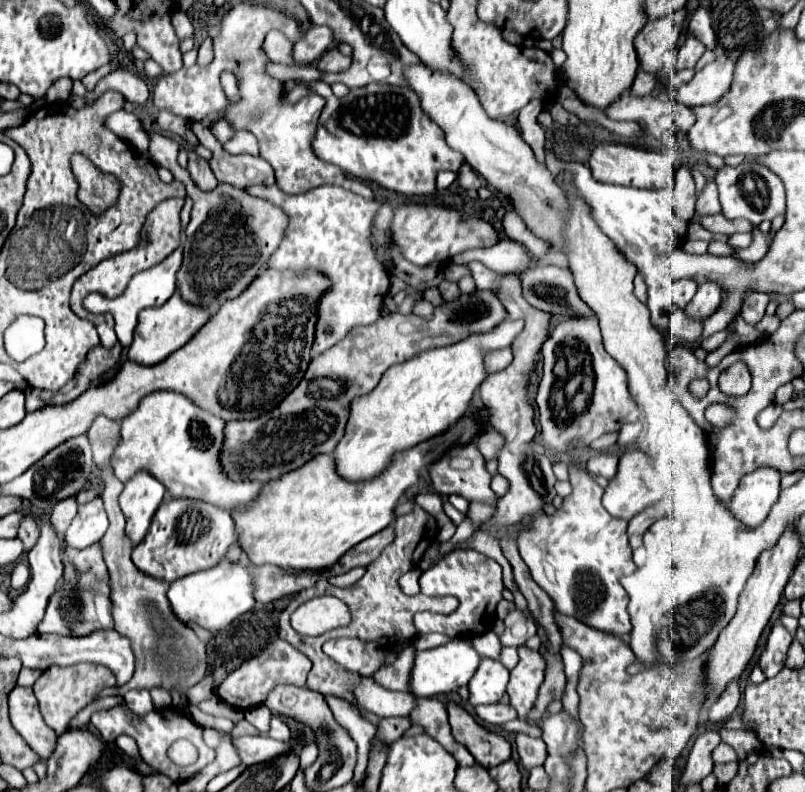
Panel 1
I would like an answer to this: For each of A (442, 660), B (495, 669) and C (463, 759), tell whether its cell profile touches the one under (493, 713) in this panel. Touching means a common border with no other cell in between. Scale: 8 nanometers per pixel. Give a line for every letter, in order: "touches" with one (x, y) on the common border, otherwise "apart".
A: apart
B: touches (488, 703)
C: apart

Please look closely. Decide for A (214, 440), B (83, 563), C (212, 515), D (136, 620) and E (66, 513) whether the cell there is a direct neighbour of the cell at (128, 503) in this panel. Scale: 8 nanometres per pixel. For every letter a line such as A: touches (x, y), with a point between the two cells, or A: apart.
A: touches (153, 476)
B: apart
C: touches (150, 522)
D: touches (124, 516)
E: apart

